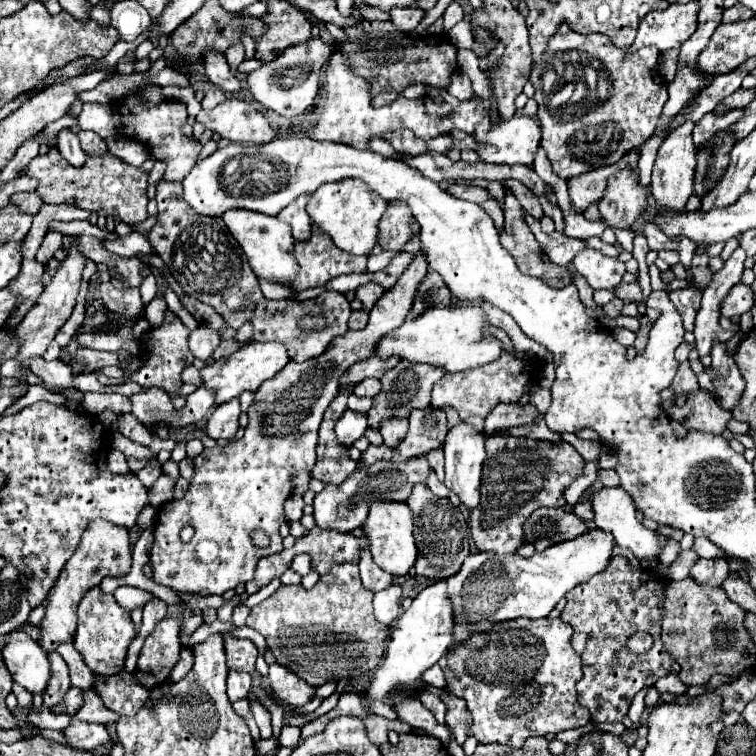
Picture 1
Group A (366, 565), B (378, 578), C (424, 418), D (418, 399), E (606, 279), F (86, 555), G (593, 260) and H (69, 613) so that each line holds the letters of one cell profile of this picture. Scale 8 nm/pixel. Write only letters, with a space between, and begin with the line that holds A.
A B
C
D
E G
F H

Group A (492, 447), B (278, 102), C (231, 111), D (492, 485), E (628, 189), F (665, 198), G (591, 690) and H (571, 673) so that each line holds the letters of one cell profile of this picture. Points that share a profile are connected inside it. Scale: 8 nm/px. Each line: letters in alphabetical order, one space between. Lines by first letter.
A D
B
C
E
F
G
H

